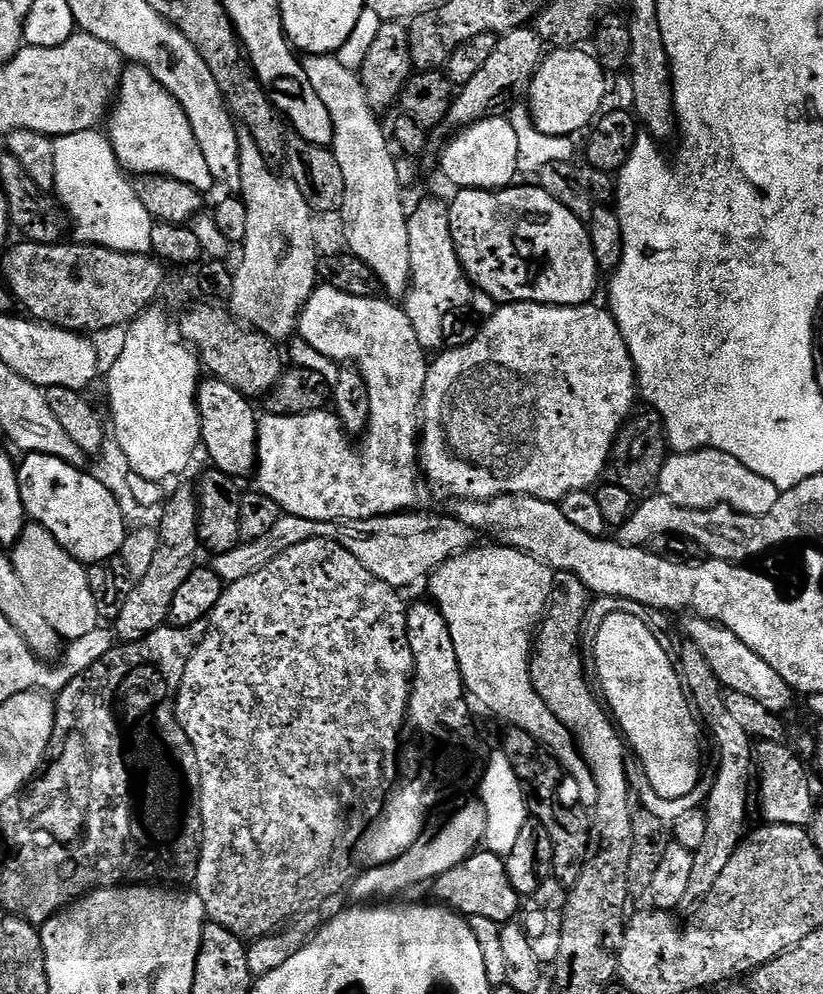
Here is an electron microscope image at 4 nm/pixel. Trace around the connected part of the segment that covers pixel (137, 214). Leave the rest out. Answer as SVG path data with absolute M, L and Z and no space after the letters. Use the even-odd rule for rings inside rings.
M91 128L82 130L78 134L57 136L53 139L52 145L54 146L54 178L56 179L54 196L68 213L74 236L76 232L75 239L81 244L97 244L119 252L151 253L150 234L154 221L146 210L146 206L138 202L133 181L122 171L120 160L114 154L112 142L107 135L103 131Z

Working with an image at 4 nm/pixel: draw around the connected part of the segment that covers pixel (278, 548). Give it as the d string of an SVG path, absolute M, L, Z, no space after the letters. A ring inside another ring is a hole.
M409 510L398 512L394 516L375 516L369 520L349 520L327 524L314 522L306 518L298 518L287 514L281 515L274 530L266 534L266 538L258 538L241 542L237 548L226 554L215 557L214 567L218 575L228 584L238 582L242 578L250 578L262 566L270 563L275 556L290 550L290 546L298 546L307 540L337 540L374 578L386 582L386 586L397 590L405 590L411 584L427 581L437 568L441 568L447 560L460 556L477 543L478 536L473 529L467 528L455 515L431 516L425 510Z

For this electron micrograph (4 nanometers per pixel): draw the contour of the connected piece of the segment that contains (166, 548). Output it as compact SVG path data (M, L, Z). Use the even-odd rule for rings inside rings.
M180 488L174 495L171 493L162 511L164 516L157 529L159 534L157 553L154 554L149 573L144 574L142 579L135 583L119 618L114 621L115 637L127 643L132 643L167 623L174 597L196 567L193 557L200 552L197 532L200 505L195 491Z

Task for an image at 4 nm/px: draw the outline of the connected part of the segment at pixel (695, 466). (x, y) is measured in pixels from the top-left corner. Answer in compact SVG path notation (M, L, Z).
M701 450L669 455L662 466L658 492L659 495L670 498L670 502L690 510L723 506L742 514L761 516L774 510L774 502L778 502L781 489L776 488L774 482L762 478L762 474L742 466L742 462L738 462L738 458L730 454Z

